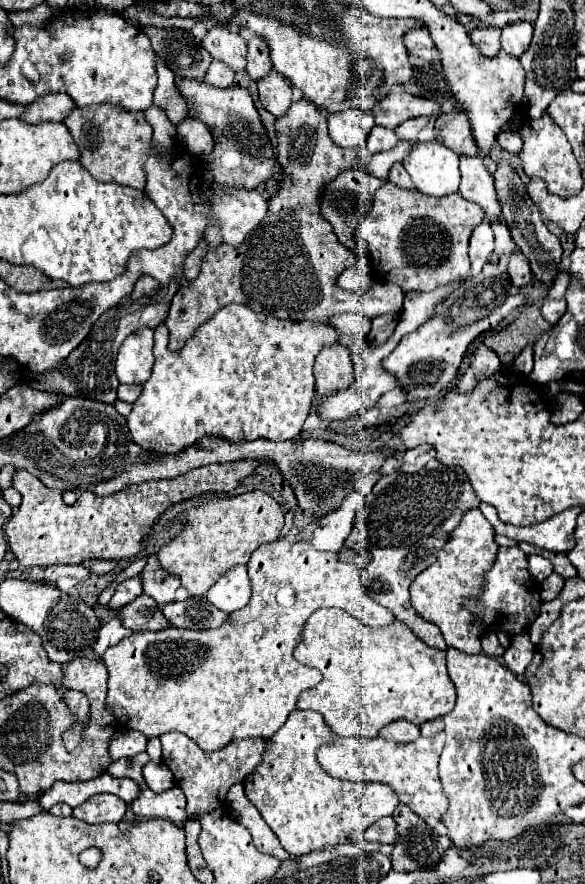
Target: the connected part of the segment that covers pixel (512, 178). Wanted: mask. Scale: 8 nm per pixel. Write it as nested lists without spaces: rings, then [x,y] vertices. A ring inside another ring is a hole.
[[[502,160],[498,164],[498,170],[494,174],[496,178],[496,192],[498,192],[498,202],[502,204],[502,212],[504,212],[504,220],[512,232],[514,242],[520,246],[520,250],[528,256],[532,272],[536,276],[536,280],[540,280],[546,286],[552,286],[552,282],[556,280],[558,274],[558,264],[562,258],[562,246],[560,240],[550,234],[550,230],[546,228],[546,224],[542,222],[542,216],[538,212],[538,208],[534,206],[534,202],[530,202],[530,196],[526,192],[526,186],[522,184],[520,176],[516,174],[516,170]]]

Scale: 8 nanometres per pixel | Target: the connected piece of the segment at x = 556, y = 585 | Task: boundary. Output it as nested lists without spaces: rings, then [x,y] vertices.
[[[554,572],[540,584],[540,596],[542,596],[542,600],[554,600],[562,588],[564,588],[564,580],[562,580],[562,576]]]

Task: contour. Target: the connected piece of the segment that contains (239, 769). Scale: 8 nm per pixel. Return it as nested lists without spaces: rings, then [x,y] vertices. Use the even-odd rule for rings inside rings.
[[[180,732],[162,734],[160,740],[162,740],[162,760],[172,770],[176,784],[186,794],[188,818],[196,818],[202,812],[220,808],[226,800],[228,788],[236,782],[242,782],[262,762],[262,754],[266,750],[266,740],[262,738],[244,738],[238,742],[230,742],[230,746],[214,752],[200,750],[186,734]]]

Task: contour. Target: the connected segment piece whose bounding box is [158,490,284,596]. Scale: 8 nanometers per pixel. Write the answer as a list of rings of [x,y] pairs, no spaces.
[[[246,492],[232,498],[212,498],[198,508],[186,510],[180,532],[160,548],[158,560],[170,574],[180,576],[182,586],[192,594],[204,594],[230,568],[248,564],[250,554],[268,542],[276,542],[284,526],[284,512],[266,492]]]

